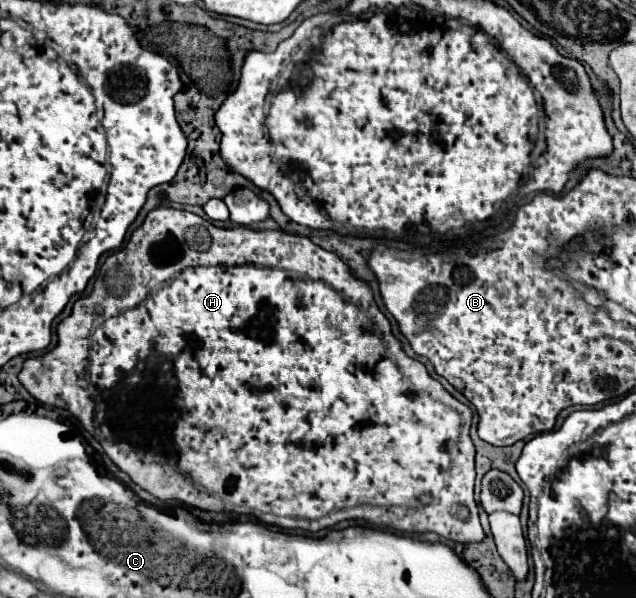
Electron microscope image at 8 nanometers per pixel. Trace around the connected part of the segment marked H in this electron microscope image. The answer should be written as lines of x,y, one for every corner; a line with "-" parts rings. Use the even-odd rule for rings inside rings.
154,208
148,212
144,226
134,230
128,244
124,248
112,252
106,258
106,262
102,264
102,268
96,276
92,294
88,298
84,298
84,296
78,298
74,302
72,314
58,324
58,346
42,356
28,358
24,362
24,368
18,374
18,378
20,378
22,386
38,402
68,410
72,416
76,416
78,422
102,444
108,458
122,472
126,472
136,486
140,486
142,490
146,490
148,494
152,494
158,500
176,500
176,502
182,502
190,508
218,512
218,514
226,512
226,514
236,514
236,516
256,516
260,512
260,514
306,518
306,520
320,520
326,514
330,514
332,510
354,508
354,506
364,504
364,506
376,508
376,518
374,518
374,520
378,520
376,526
386,526
396,532
408,532
408,534
436,532
436,534
444,536
446,540
454,540
454,542
462,544
482,542
484,530
480,526
478,504
474,500
474,476
476,476
476,472
474,472
474,444
468,434
470,424
472,424
472,410
468,406
464,406
462,402
458,402
448,390
444,390
444,386
428,374
426,366
420,360
406,356
402,342
396,336
392,342
388,342
388,336
394,336
390,330
390,322
378,310
370,284
356,278
344,260
340,260
334,252
328,252
328,250
316,246
310,238
286,234
280,230
256,232
250,227
241,225
228,229
217,228
212,226
208,220
204,220
192,212
184,212
184,210
176,210
176,208
-
296,256
304,256
304,274
302,276
300,276
300,272
290,274
290,270
298,268
-
158,346
174,346
174,350
170,352
172,358
168,352
164,354
164,358
158,358

